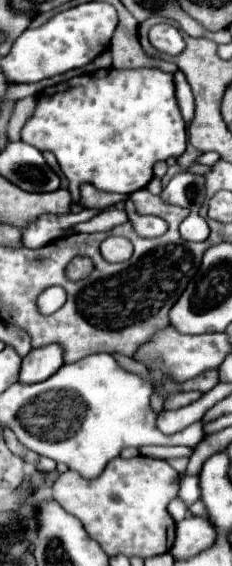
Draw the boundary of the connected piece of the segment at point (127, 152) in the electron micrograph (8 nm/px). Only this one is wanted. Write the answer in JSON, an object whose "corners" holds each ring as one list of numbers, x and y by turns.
{"corners":[[154,68,96,70,92,74,74,76,56,86,44,88,38,94,34,114,26,120,20,136,24,142,34,144,40,152,52,152,56,156,60,170,70,182,68,190,74,202,80,200,78,186,82,182,90,182,96,190,102,192,132,194,152,180,152,166,156,162,178,158,186,150,186,122,178,108,174,78,172,74]]}

